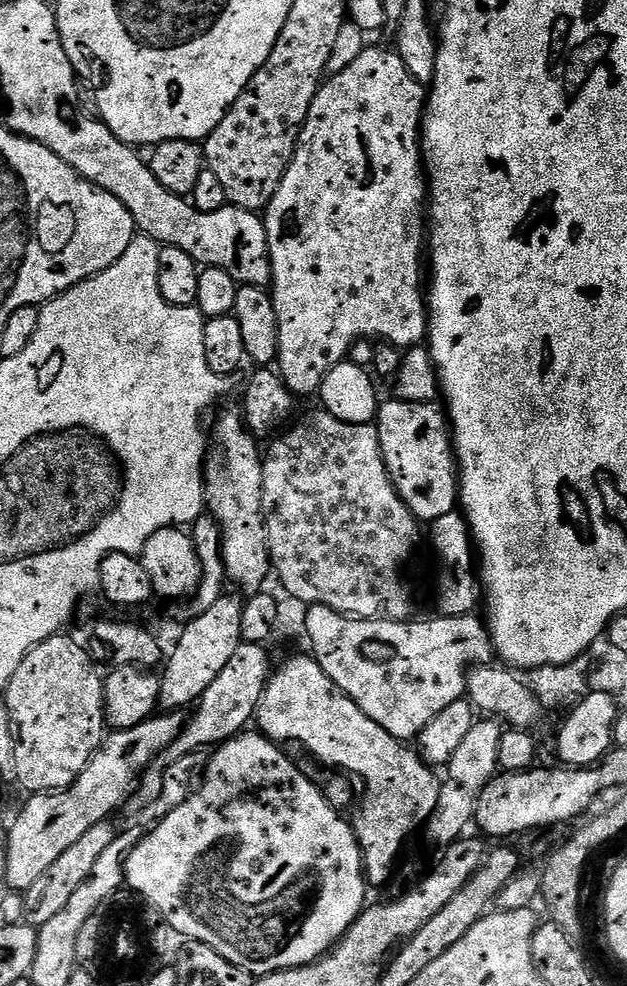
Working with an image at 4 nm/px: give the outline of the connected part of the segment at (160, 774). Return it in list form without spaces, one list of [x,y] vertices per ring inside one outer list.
[[[240,643],[238,650],[234,650],[234,655],[230,657],[230,663],[226,665],[226,670],[222,670],[222,674],[218,674],[218,678],[214,678],[210,690],[206,690],[206,694],[202,694],[202,698],[191,713],[193,716],[187,717],[178,738],[152,763],[152,767],[144,771],[135,792],[132,793],[130,808],[136,812],[142,811],[143,808],[144,811],[151,809],[153,802],[162,794],[166,783],[164,771],[171,764],[186,759],[191,752],[196,752],[199,748],[209,747],[208,749],[211,749],[213,746],[219,746],[225,740],[241,735],[253,723],[256,707],[262,698],[264,685],[268,683],[270,675],[268,650],[267,647],[258,644]]]

